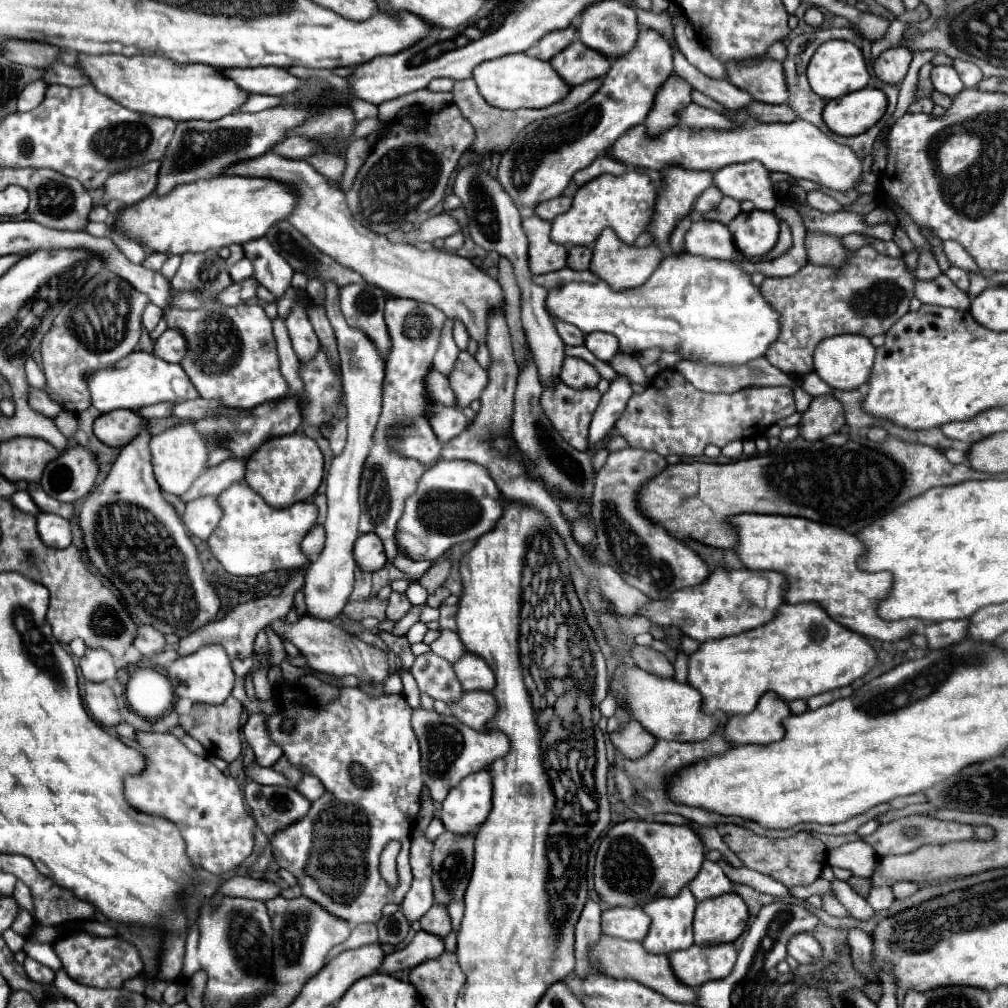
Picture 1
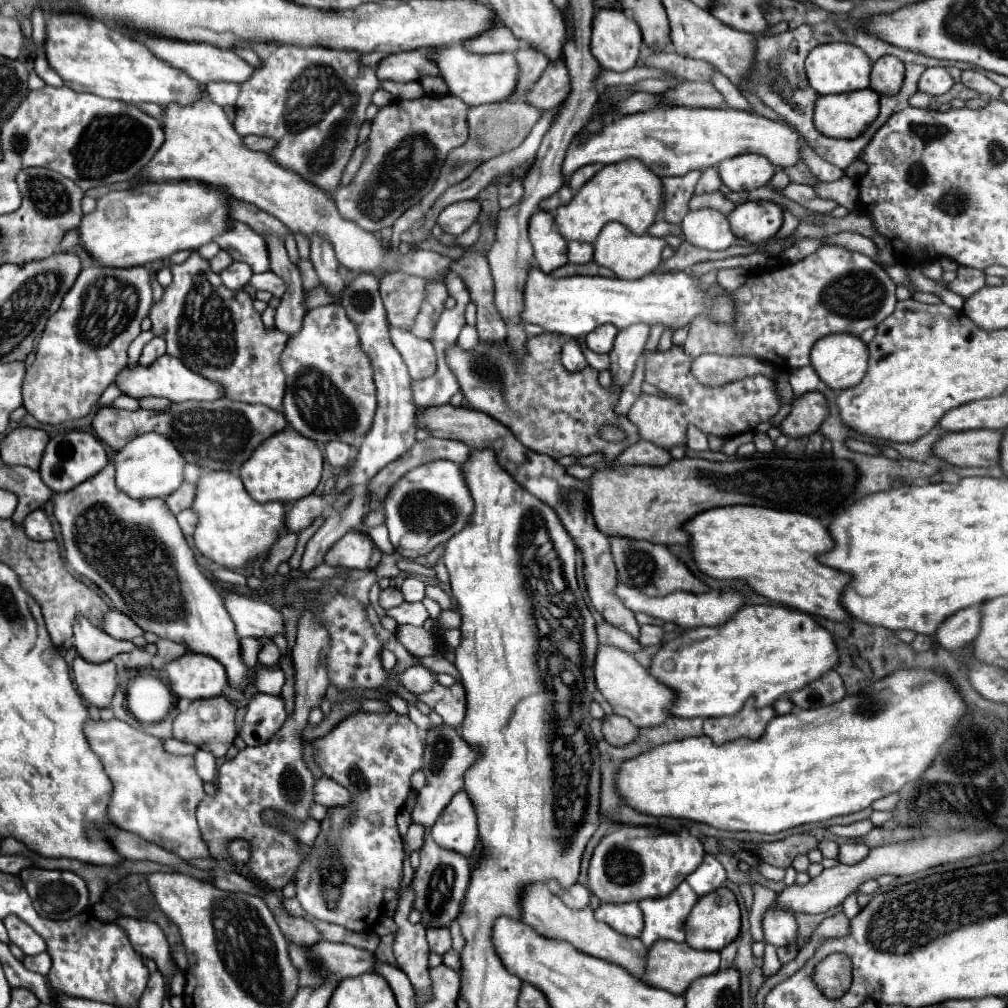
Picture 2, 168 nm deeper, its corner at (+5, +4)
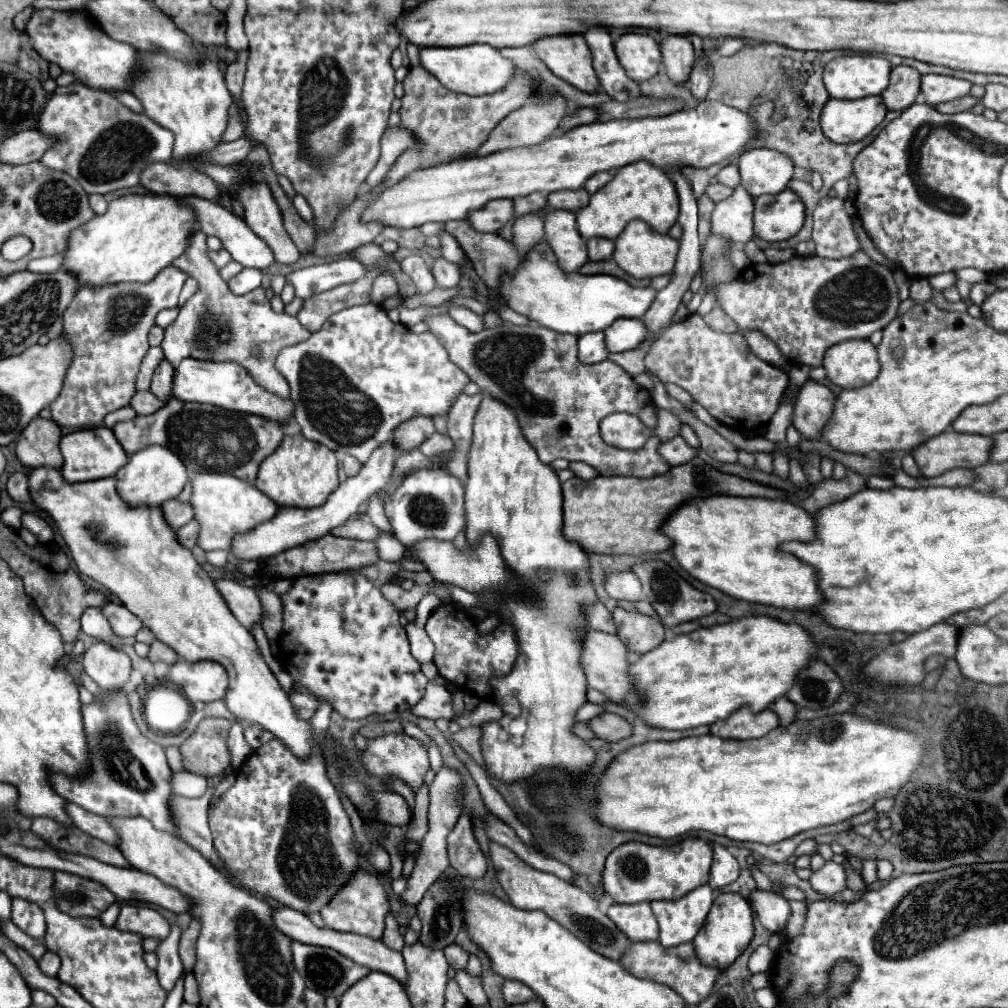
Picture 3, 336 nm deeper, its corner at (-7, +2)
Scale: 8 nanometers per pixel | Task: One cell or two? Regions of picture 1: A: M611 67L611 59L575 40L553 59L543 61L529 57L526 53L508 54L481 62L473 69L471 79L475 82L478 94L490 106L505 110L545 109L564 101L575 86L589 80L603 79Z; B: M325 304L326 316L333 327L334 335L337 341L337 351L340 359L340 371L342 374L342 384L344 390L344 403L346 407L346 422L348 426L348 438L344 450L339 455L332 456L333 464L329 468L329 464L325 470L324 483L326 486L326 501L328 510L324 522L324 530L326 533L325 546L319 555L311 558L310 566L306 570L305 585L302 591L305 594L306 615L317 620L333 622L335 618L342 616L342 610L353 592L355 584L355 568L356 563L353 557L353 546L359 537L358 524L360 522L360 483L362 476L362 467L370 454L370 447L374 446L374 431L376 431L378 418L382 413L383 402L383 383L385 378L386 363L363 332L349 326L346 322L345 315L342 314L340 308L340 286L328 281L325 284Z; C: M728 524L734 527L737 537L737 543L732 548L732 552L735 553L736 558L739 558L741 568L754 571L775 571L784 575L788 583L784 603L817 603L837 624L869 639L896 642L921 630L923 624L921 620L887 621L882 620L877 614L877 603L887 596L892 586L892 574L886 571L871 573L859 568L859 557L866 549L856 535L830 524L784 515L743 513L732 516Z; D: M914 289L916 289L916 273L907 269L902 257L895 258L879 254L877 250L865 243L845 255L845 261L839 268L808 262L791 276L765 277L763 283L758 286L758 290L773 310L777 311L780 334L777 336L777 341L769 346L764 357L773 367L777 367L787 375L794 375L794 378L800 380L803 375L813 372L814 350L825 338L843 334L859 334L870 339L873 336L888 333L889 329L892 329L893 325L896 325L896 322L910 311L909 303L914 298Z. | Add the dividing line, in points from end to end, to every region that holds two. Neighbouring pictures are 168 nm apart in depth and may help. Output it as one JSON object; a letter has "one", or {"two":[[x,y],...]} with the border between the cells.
{"A":{"two":[[548,60],[548,64],[571,88]]},"B":"one","C":"one","D":"one"}

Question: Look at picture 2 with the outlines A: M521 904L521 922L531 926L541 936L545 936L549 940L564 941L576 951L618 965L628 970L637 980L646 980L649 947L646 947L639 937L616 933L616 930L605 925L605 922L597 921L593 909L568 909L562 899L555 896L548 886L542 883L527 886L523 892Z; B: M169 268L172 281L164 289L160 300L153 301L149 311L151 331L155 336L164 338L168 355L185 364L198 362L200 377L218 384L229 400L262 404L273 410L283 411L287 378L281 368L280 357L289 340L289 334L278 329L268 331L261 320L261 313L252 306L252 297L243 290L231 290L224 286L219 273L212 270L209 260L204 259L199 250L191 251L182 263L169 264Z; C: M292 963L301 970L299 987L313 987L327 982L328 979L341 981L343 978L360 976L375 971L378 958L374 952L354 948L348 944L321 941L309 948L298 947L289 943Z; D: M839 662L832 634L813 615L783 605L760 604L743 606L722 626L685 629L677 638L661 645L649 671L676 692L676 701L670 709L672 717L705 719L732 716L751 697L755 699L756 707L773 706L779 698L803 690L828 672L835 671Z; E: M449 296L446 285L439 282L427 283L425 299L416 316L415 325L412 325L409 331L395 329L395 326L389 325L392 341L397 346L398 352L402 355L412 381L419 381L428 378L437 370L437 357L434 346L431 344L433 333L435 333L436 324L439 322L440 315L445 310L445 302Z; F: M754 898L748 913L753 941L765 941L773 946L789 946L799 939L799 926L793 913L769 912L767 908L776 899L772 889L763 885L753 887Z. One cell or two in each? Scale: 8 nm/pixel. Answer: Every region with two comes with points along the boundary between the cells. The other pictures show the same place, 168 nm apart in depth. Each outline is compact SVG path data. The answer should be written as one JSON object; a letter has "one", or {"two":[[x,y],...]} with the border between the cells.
{"A":"one","B":"one","C":"one","D":"one","E":{"two":[[409,331],[417,337],[430,341]]},"F":{"two":[[767,911],[761,921],[765,940]]}}

